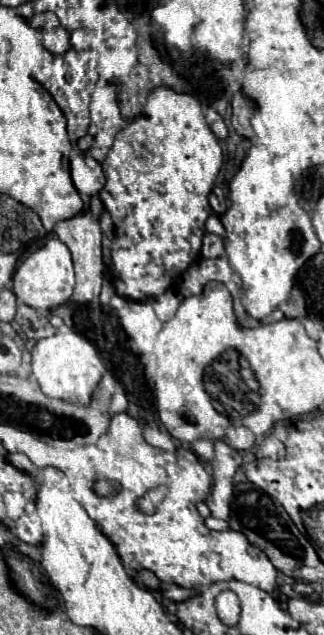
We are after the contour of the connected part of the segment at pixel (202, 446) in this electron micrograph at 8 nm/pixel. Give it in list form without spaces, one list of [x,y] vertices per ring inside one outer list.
[[[198,439],[190,445],[190,449],[204,461],[210,461],[214,457],[214,449],[212,449],[212,441],[210,439]]]

